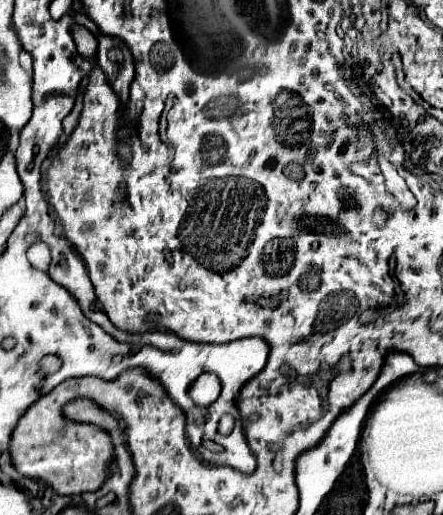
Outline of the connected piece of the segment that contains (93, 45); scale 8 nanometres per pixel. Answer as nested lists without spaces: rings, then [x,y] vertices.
[[[73,25],[71,27],[71,35],[73,35],[73,41],[77,45],[77,53],[83,55],[85,59],[95,59],[95,53],[97,53],[97,39],[95,35],[85,29],[83,25]]]

